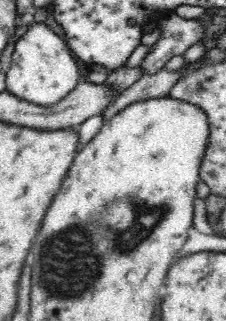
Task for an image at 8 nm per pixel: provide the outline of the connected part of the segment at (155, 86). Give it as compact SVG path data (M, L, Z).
M190 64L184 65L175 72L168 72L166 69L163 69L157 74L142 76L138 82L134 82L129 88L120 93L120 96L114 98L108 104L108 108L101 112L101 117L103 120L108 121L112 116L116 116L118 112L122 112L124 108L130 106L130 104L166 97L168 92L183 77L183 74L188 69L188 65Z

